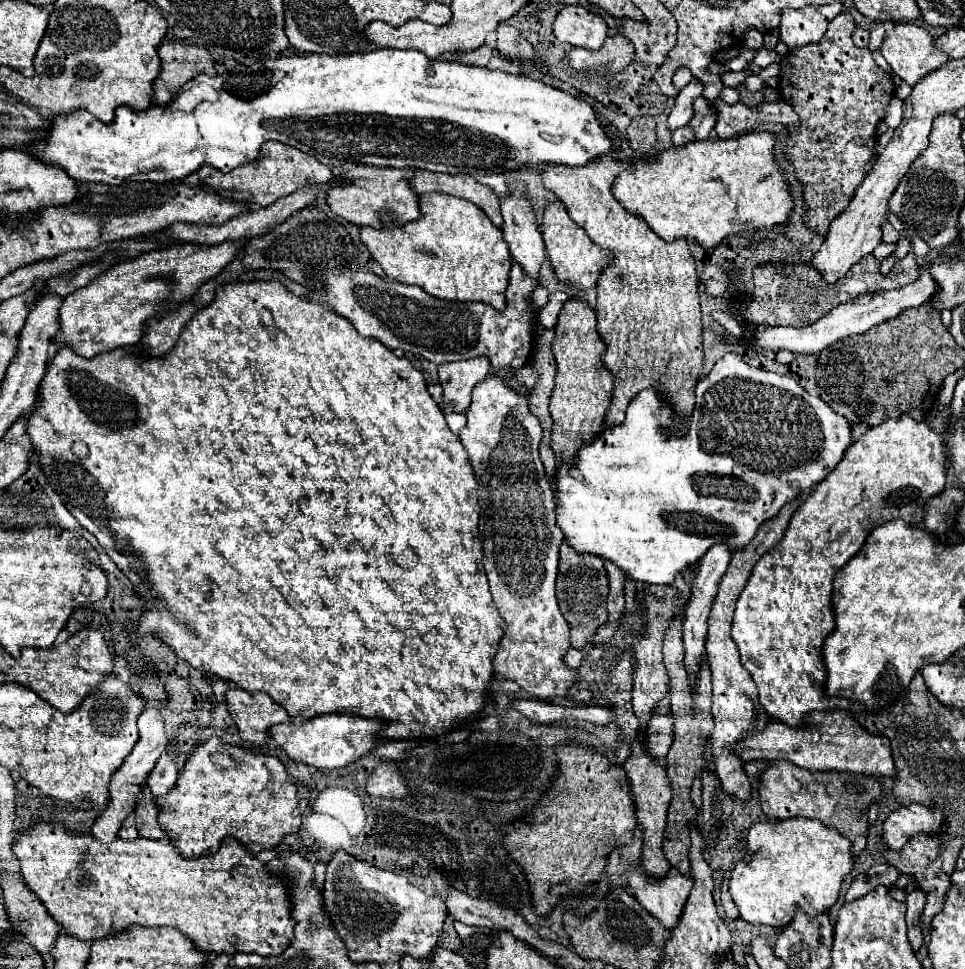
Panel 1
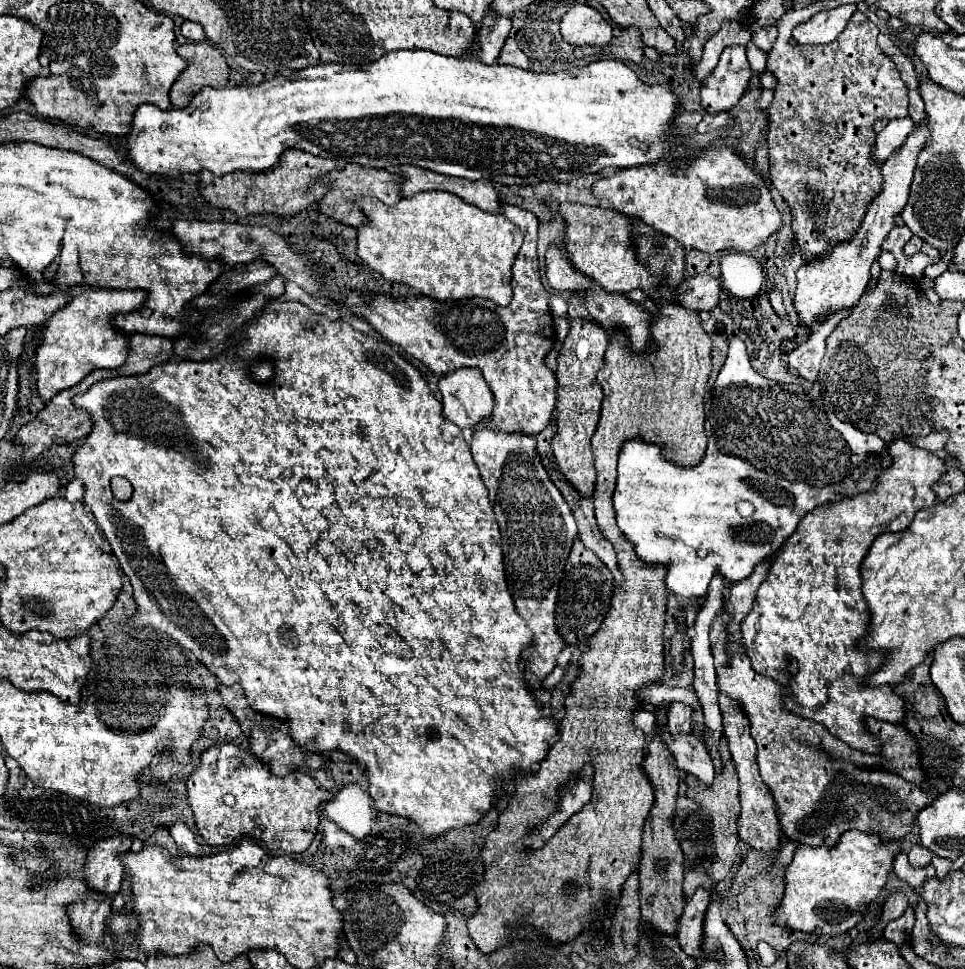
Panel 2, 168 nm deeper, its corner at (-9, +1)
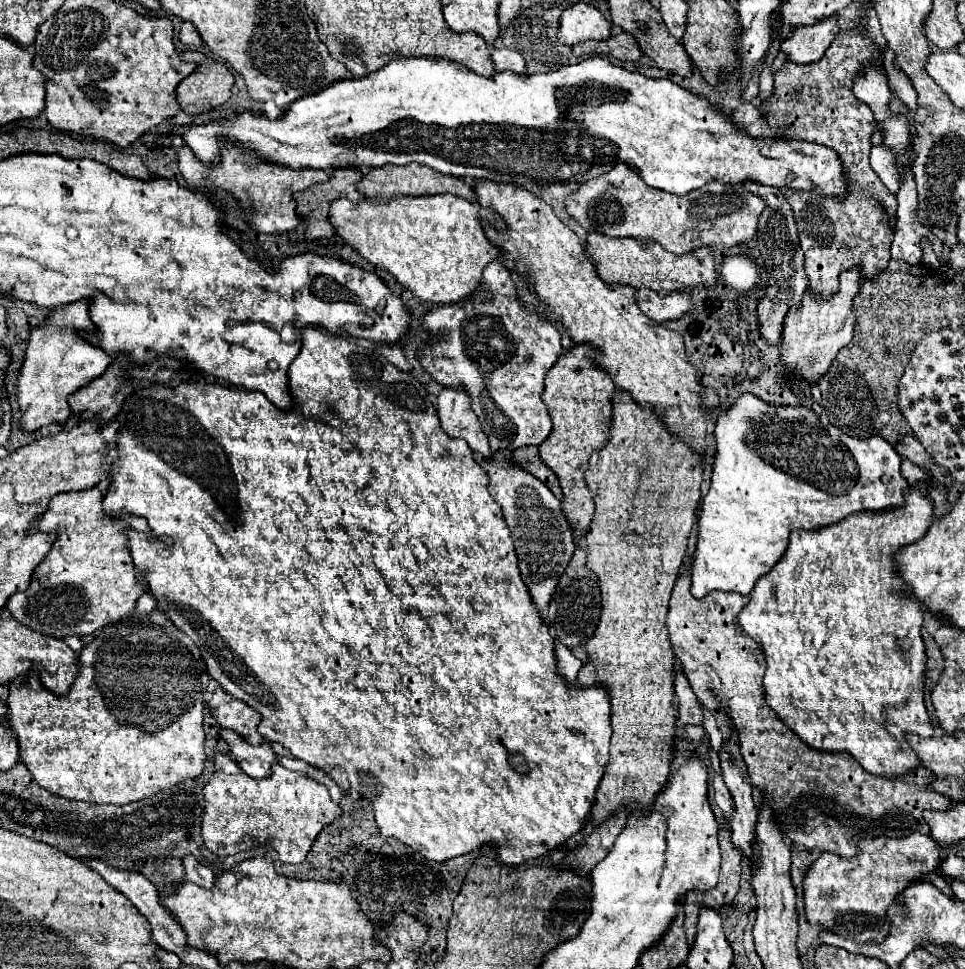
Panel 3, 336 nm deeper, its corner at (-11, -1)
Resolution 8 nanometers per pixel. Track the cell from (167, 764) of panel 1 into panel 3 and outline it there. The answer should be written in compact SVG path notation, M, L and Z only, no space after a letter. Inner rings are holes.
M186 856L182 860L182 866L184 866L188 882L194 882L206 890L210 890L210 886L214 886L214 882L216 882L214 872L210 868L206 868L204 864L200 864L194 856Z

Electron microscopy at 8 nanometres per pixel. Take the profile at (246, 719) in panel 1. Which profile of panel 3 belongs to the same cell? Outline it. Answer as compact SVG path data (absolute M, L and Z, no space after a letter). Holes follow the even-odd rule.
M216 688L208 706L210 706L212 716L222 728L234 730L242 738L248 738L248 742L252 745L254 742L257 745L264 742L263 737L257 731L261 715L258 712L254 714L254 710L246 706L242 700L231 697L222 688Z

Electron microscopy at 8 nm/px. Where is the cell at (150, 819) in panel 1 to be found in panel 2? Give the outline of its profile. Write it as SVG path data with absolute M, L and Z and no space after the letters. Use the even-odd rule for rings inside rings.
M164 828L164 830L156 830L156 832L146 840L146 844L160 844L160 846L168 848L168 852L170 852L172 856L178 856L176 842L170 838L170 832L168 832L166 828Z

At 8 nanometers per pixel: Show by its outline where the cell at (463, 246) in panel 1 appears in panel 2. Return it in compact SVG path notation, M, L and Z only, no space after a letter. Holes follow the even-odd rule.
M420 192L412 198L402 198L394 206L386 206L380 200L366 196L358 200L358 206L370 218L368 224L358 228L358 256L386 280L404 282L416 292L436 300L480 296L498 306L506 306L512 300L510 276L514 258L522 246L522 234L502 214L488 214L448 192Z

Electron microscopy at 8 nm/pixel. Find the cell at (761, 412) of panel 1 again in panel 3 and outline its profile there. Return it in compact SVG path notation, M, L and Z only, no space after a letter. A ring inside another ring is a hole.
M742 394L728 412L716 420L716 458L710 490L698 516L700 532L692 566L692 594L706 596L712 590L748 596L756 580L768 574L788 548L792 530L816 530L844 520L856 512L886 512L904 506L902 490L908 486L900 474L902 458L884 438L848 438L836 426L826 426L814 410L798 406L770 406L754 394Z

